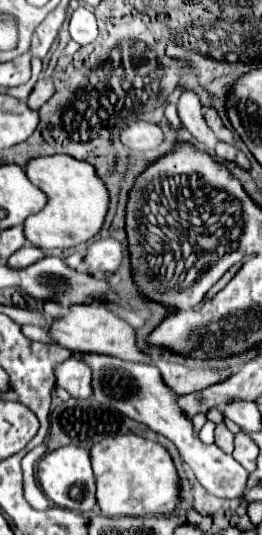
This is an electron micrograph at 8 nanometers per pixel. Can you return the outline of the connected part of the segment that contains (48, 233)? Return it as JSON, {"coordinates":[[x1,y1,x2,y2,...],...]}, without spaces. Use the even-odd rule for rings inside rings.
{"coordinates":[[65,154,43,156,27,164,27,176,49,196,47,206,25,222,25,236,33,246,43,250,75,248,101,230,109,208,109,190,97,176,93,164]]}

